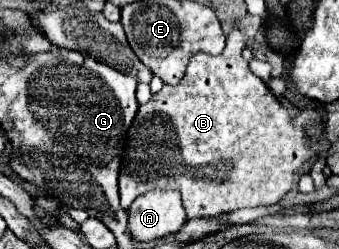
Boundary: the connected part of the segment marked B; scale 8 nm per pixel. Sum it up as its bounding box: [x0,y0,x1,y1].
[119,25,317,219]

